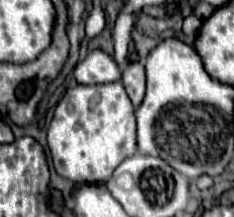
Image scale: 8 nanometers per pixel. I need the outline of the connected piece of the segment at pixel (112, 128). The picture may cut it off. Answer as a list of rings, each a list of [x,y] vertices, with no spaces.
[[[120,81],[106,85],[76,85],[66,91],[56,105],[54,117],[48,125],[48,149],[58,175],[70,179],[76,185],[82,183],[106,183],[108,175],[128,157],[136,153],[136,113]]]

